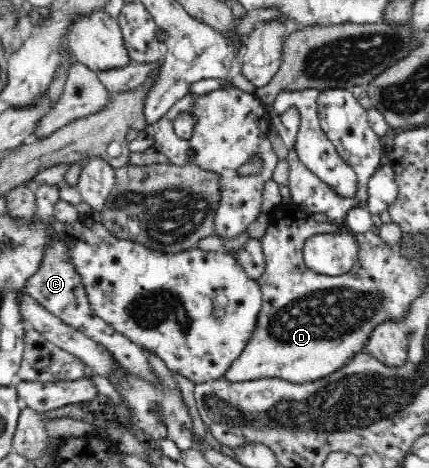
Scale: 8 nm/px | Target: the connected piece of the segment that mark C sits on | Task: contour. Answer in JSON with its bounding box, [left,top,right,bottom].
[24,185,163,399]

